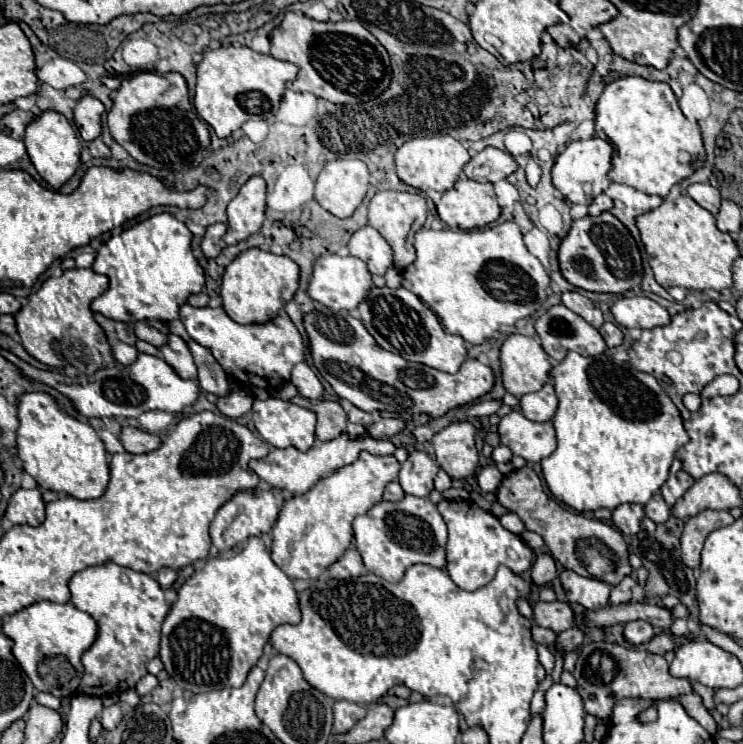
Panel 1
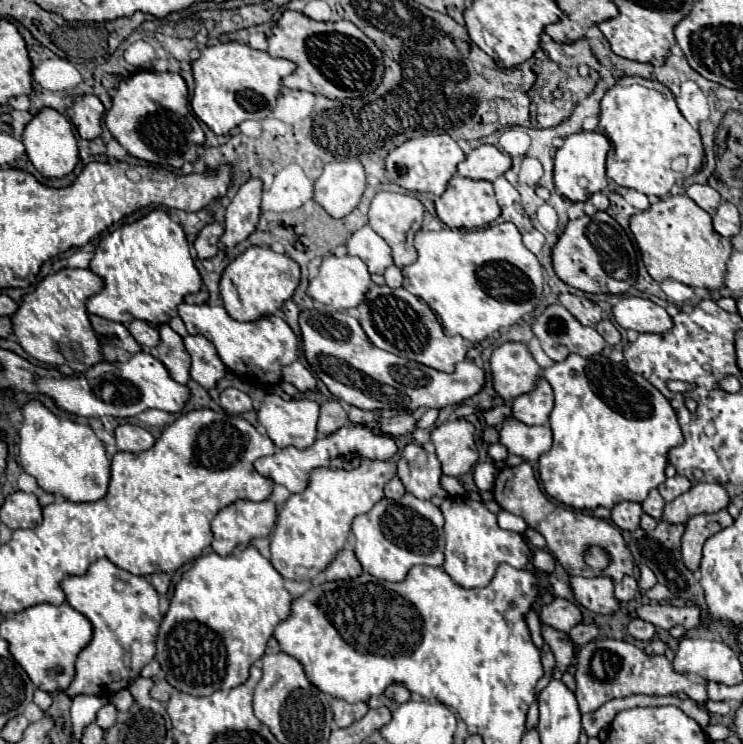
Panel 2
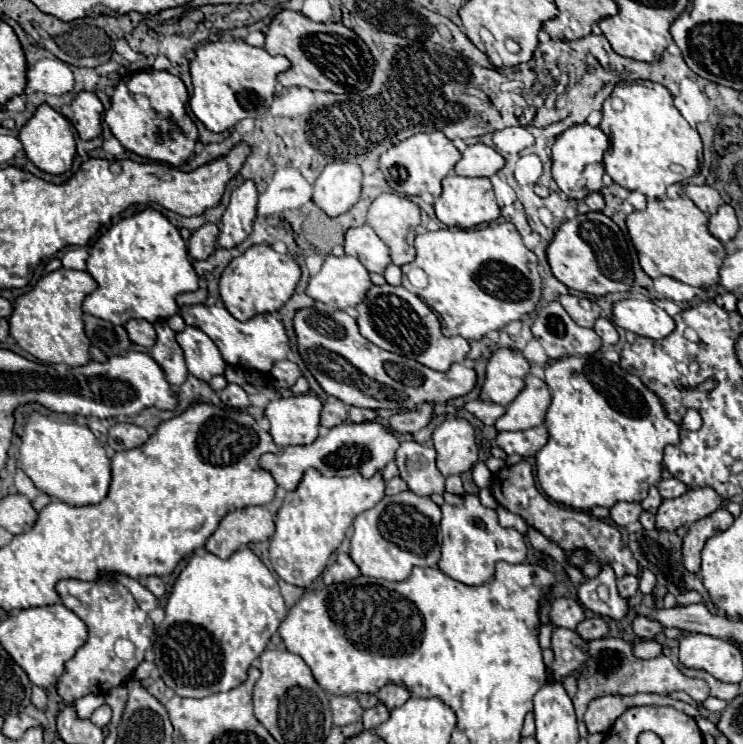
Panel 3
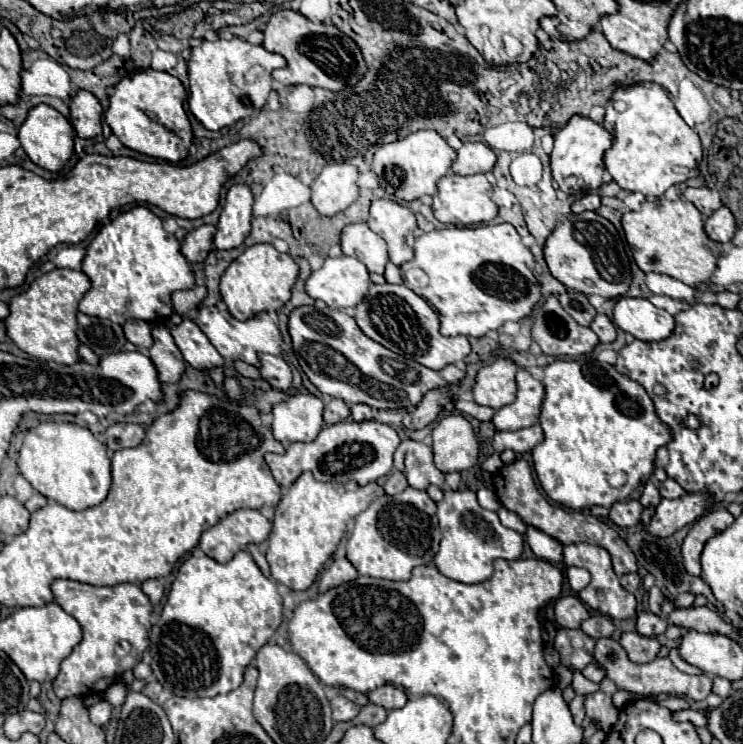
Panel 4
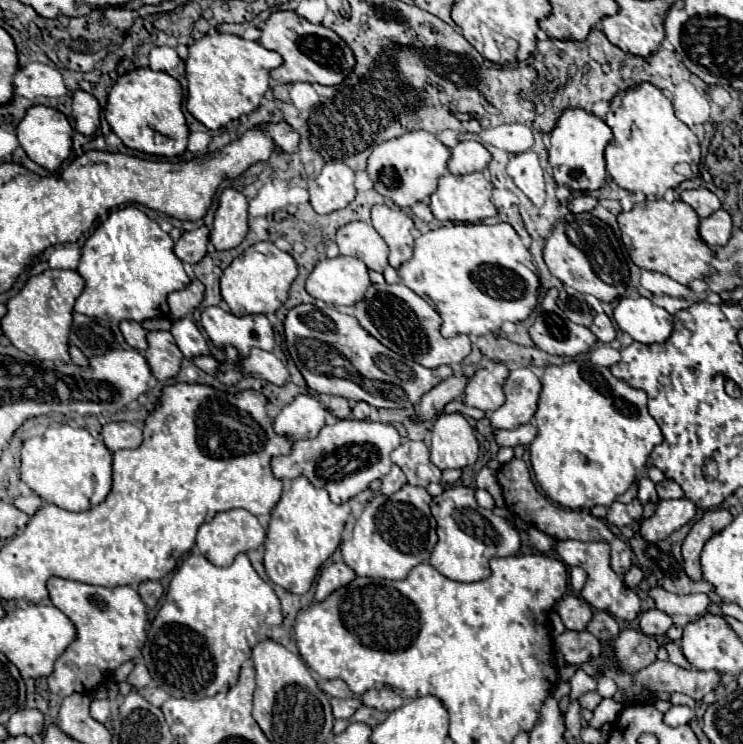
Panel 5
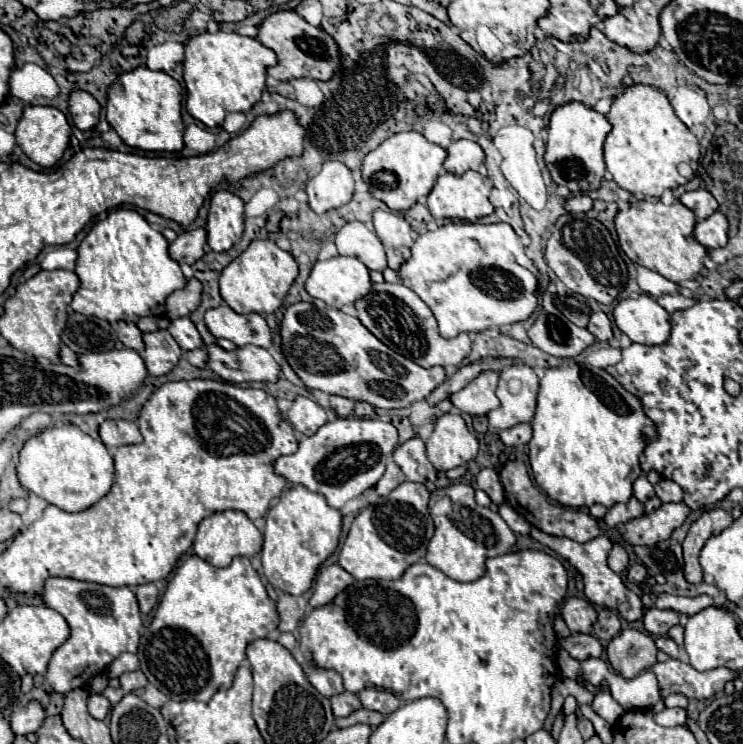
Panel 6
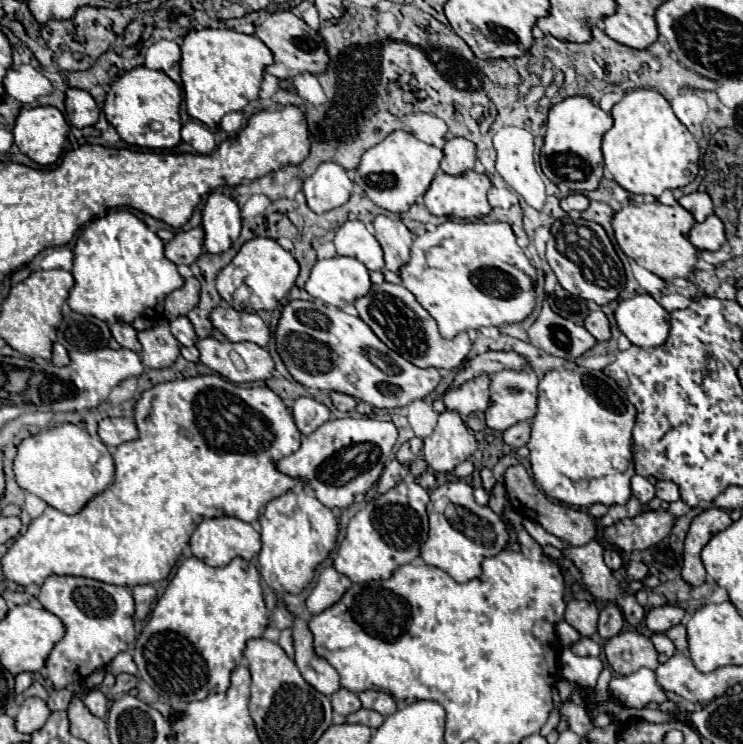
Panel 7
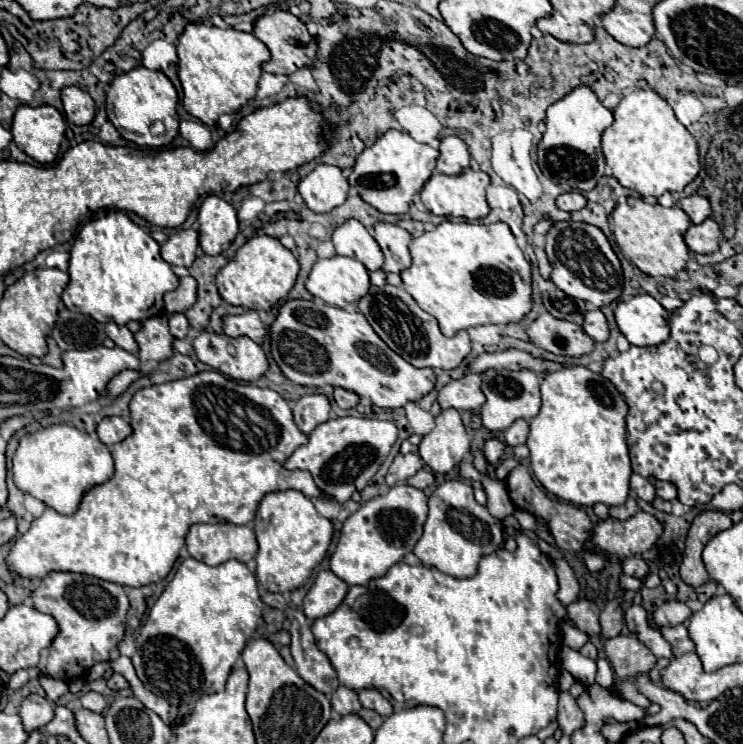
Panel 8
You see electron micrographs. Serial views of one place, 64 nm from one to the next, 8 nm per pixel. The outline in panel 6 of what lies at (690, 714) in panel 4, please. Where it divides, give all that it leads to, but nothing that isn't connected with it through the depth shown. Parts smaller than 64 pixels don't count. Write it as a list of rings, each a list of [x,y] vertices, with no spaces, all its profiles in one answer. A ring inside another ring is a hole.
[[[666,708],[664,712],[656,714],[656,722],[660,726],[678,726],[686,724],[686,710],[684,708]]]

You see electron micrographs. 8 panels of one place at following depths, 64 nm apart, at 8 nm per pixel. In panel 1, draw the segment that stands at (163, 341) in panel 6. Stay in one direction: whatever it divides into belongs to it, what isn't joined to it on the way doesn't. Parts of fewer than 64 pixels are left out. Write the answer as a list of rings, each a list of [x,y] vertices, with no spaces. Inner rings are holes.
[[[170,334],[168,336],[168,344],[160,348],[162,352],[162,358],[182,376],[182,378],[194,378],[196,376],[196,364],[192,360],[192,354],[190,354],[190,348],[188,344],[176,336],[176,334]]]

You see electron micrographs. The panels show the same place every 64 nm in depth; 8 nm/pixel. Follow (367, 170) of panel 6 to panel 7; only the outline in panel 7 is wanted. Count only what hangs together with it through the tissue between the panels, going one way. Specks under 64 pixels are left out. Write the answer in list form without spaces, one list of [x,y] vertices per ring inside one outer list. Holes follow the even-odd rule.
[[[396,130],[390,136],[386,136],[380,144],[364,152],[354,182],[366,192],[366,196],[372,202],[382,206],[384,210],[404,214],[428,190],[430,182],[440,170],[442,156],[444,152],[440,148],[418,140],[410,132]]]

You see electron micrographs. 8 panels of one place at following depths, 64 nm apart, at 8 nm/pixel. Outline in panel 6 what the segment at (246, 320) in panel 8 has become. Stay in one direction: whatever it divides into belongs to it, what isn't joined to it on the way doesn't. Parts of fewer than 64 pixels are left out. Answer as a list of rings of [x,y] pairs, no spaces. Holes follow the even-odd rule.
[[[222,304],[218,308],[210,308],[204,314],[204,322],[214,338],[228,338],[236,346],[272,346],[272,330],[260,314],[236,314],[230,306]]]

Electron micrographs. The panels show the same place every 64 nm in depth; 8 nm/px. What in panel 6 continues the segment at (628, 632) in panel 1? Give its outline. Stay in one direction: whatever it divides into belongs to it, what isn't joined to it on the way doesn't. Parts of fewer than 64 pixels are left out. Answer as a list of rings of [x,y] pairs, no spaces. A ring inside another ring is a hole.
[[[650,608],[644,618],[644,628],[648,634],[652,636],[664,636],[672,626],[678,624],[678,614],[672,610],[658,610],[658,608]]]

